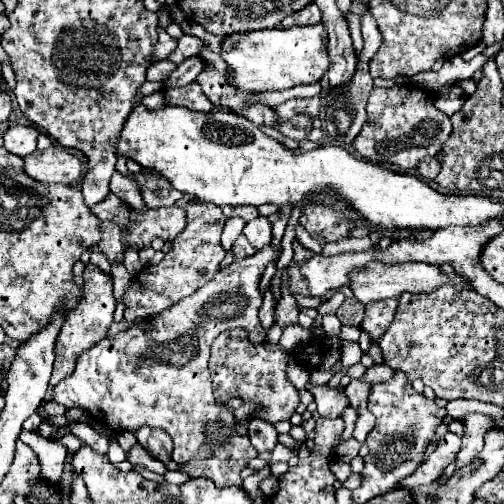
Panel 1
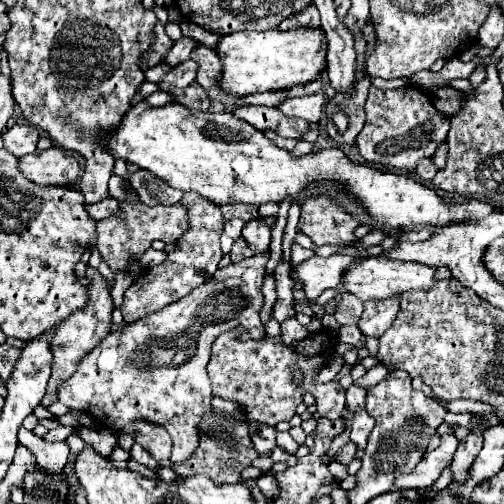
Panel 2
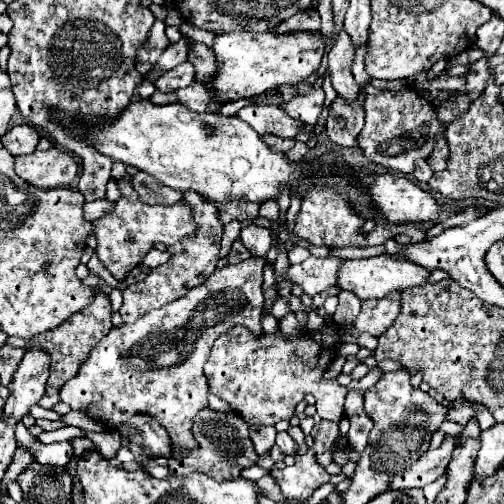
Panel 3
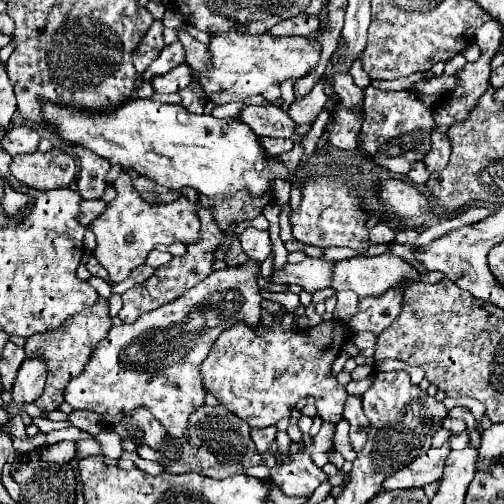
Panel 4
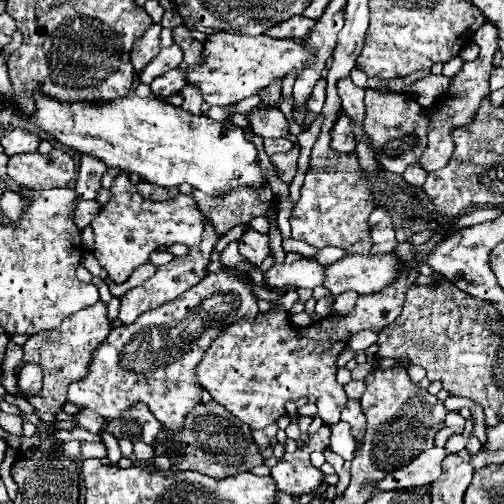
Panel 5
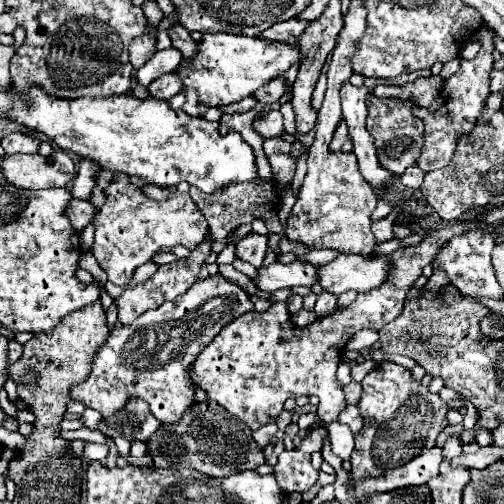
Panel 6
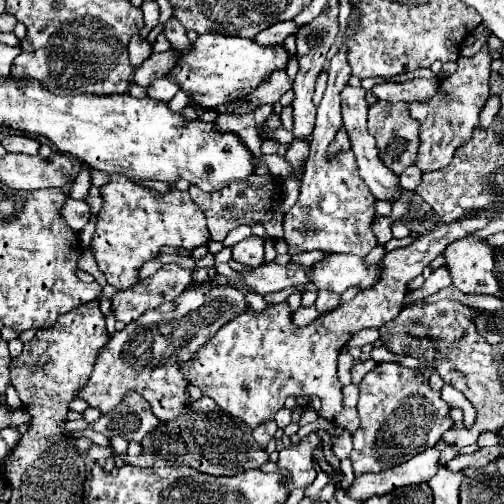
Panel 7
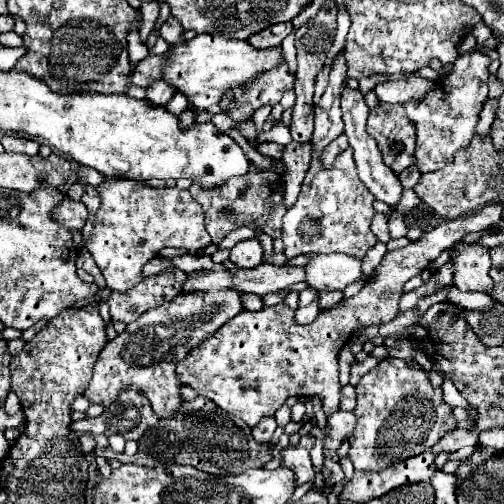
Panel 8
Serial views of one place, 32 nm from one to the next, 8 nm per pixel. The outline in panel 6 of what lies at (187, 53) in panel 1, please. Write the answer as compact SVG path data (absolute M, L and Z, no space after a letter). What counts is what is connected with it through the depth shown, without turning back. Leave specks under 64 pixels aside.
M166 48L156 52L156 56L152 60L148 60L148 64L144 64L144 68L136 70L136 80L138 84L148 86L152 80L156 80L158 76L176 70L182 64L182 54L178 48Z

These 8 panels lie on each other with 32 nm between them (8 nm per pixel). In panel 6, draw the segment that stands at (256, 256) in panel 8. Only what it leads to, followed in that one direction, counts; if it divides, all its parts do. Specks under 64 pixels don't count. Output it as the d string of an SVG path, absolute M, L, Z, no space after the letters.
M250 232L242 240L238 240L238 244L236 244L236 256L244 262L250 262L256 268L262 266L266 250L268 250L268 238L260 236L256 232Z

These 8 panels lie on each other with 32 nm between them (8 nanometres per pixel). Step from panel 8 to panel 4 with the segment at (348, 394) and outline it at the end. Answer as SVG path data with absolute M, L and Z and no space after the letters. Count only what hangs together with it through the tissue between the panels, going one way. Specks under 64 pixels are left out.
M372 372L370 376L366 376L366 378L362 378L362 380L352 380L352 382L346 386L348 394L364 394L364 392L368 390L368 386L372 386L374 376L376 376L376 372Z

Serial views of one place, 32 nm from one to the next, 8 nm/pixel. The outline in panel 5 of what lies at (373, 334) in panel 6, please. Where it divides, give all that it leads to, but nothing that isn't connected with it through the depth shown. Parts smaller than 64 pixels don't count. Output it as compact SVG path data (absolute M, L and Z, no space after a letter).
M362 330L349 340L349 346L354 351L365 351L377 343L378 335L370 330Z

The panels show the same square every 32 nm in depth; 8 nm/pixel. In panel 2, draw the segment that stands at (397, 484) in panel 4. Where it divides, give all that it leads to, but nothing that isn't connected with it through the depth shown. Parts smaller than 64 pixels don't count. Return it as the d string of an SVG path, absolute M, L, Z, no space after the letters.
M454 434L442 436L440 438L440 446L436 450L432 450L432 452L426 452L422 462L414 468L414 472L398 476L394 486L398 490L432 486L438 480L438 476L442 474L442 470L452 462L452 456L454 456L458 446L460 446L460 440Z

